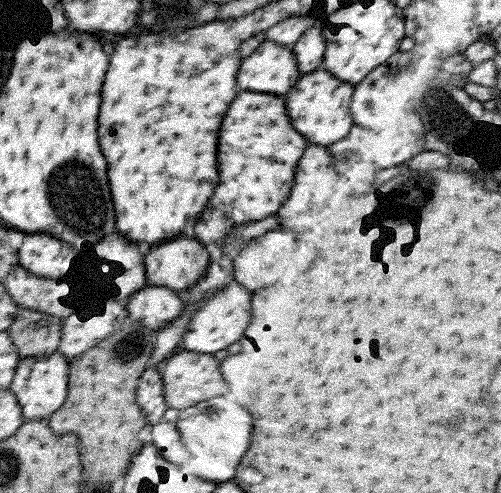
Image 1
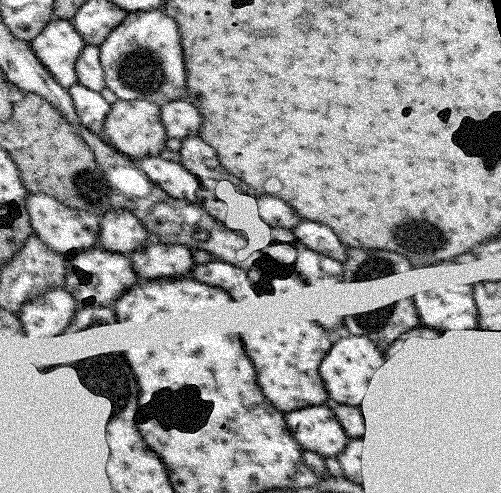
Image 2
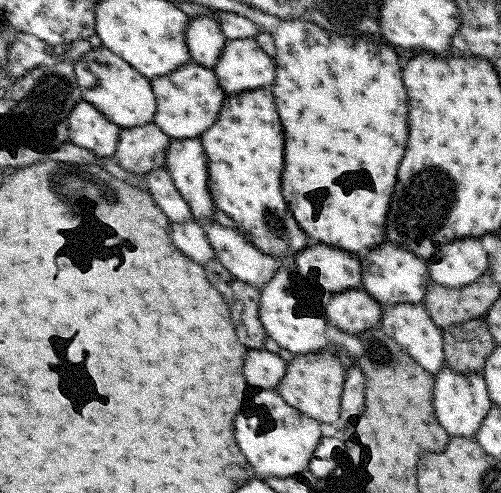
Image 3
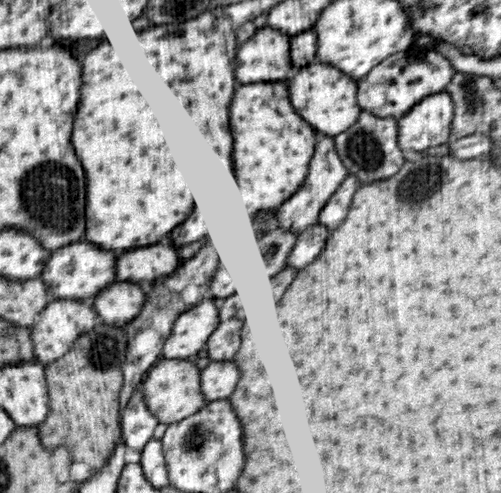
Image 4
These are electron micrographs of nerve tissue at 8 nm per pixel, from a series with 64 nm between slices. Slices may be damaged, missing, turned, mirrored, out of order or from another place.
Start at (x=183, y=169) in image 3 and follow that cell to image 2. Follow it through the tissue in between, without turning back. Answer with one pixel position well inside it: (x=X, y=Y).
(x=321, y=274)

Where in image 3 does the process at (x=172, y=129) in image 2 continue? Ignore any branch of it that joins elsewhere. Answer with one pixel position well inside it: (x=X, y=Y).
(x=263, y=368)

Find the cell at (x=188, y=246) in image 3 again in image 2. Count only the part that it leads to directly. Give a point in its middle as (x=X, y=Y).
(x=272, y=212)

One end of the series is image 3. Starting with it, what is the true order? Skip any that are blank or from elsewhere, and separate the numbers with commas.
3, 1, 4, 2

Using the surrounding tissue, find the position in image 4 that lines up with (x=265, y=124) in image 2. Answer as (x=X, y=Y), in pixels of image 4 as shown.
(x=317, y=341)

